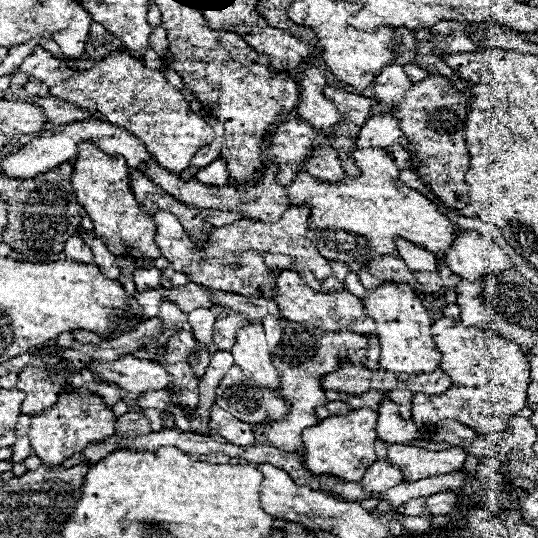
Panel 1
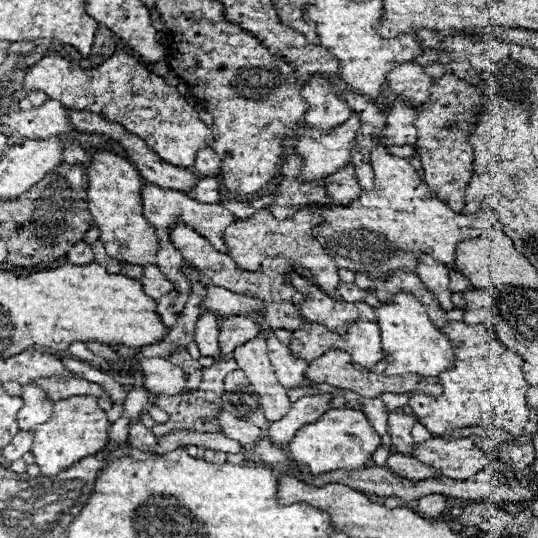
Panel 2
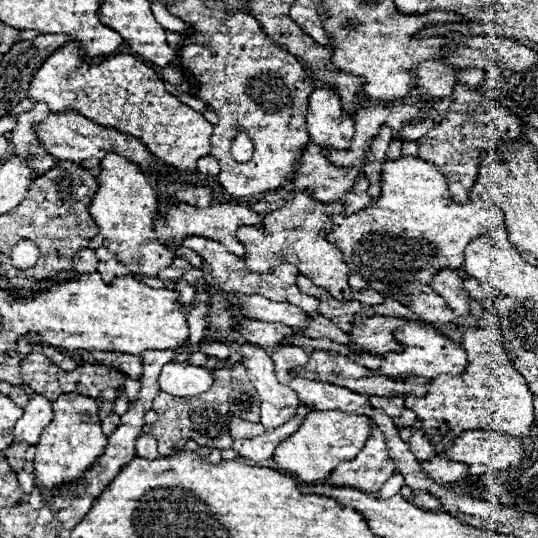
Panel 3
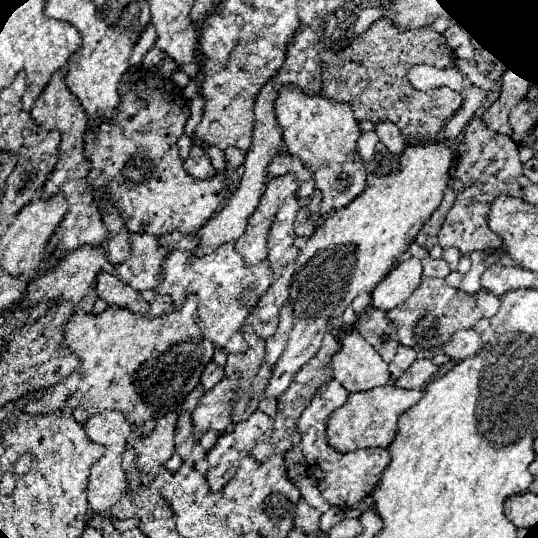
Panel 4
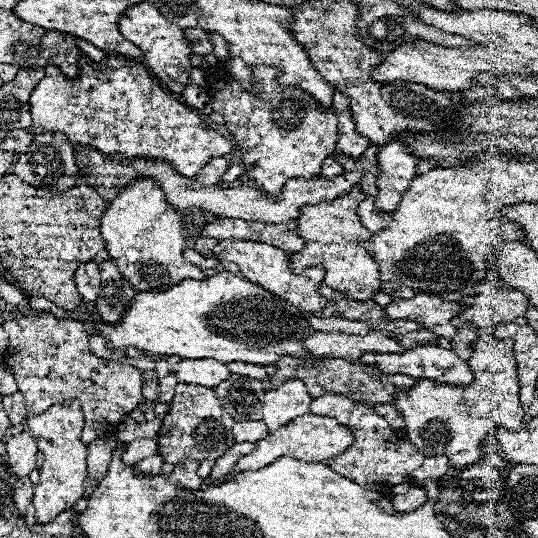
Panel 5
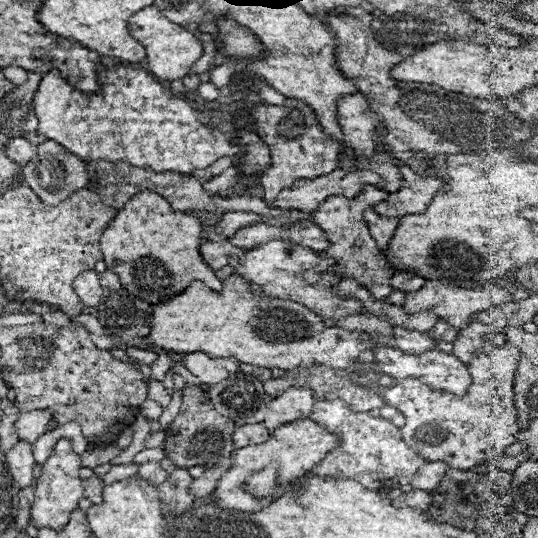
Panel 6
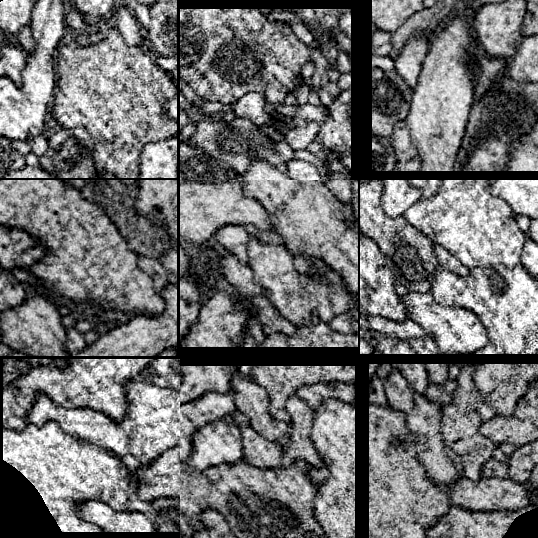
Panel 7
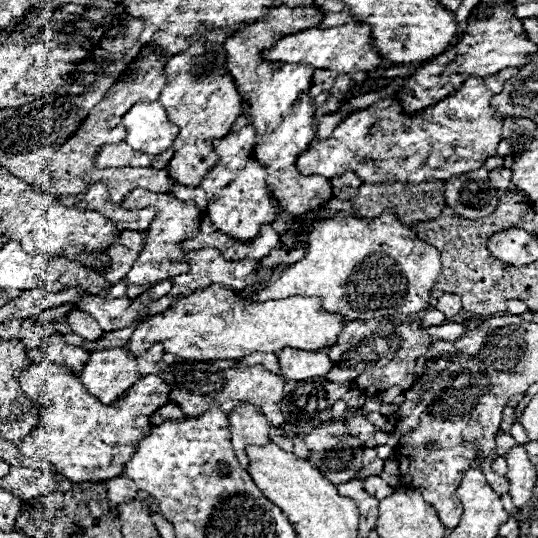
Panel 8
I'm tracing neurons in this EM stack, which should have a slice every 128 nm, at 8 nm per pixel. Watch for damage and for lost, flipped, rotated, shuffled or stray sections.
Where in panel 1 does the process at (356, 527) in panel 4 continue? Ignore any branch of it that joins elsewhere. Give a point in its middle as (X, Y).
(440, 504)

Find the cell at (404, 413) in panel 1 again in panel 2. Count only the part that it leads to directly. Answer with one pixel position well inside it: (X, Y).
(397, 402)

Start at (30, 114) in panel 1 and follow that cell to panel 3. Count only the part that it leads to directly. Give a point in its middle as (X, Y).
(65, 135)

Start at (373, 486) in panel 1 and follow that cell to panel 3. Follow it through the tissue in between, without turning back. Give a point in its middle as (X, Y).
(446, 472)

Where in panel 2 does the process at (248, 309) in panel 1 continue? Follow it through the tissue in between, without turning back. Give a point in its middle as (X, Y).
(283, 316)

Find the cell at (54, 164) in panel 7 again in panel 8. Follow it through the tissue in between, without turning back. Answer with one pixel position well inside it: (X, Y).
(474, 198)

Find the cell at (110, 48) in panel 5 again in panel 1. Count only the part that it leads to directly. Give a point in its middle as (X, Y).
(7, 19)

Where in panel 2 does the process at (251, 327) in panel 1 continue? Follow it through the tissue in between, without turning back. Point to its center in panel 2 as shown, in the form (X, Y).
(251, 359)

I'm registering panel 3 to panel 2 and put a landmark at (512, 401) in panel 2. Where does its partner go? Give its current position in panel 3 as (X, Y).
(512, 401)

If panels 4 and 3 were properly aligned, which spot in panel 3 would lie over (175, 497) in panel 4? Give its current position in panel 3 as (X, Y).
(501, 350)

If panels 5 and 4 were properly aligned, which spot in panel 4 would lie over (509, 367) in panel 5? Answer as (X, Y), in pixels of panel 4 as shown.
(182, 514)

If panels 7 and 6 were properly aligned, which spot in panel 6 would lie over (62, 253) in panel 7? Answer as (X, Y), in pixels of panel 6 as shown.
(132, 116)

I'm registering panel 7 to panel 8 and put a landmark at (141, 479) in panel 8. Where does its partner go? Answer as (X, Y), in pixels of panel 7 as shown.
(514, 235)

